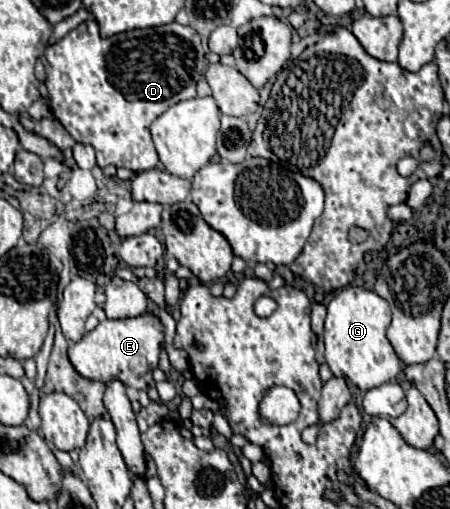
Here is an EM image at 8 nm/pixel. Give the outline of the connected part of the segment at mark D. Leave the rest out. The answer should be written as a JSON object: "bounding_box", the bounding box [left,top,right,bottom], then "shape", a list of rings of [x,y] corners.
{"bounding_box":[42,18,206,172],"shape":[[[88,18],[62,40],[48,46],[42,54],[42,64],[46,68],[46,86],[52,114],[76,142],[90,144],[96,150],[98,166],[106,168],[108,164],[114,164],[116,168],[124,166],[134,172],[144,172],[156,168],[160,162],[150,138],[150,124],[170,106],[196,96],[196,84],[206,66],[206,58],[200,36],[190,26],[170,22],[156,28],[122,32],[102,40],[96,20]]]}

